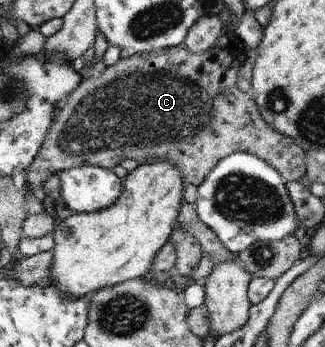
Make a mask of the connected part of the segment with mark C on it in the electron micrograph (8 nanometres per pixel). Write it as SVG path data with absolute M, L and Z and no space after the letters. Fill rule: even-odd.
M226 29L224 30L221 43L216 43L216 45L207 49L205 52L195 54L188 48L184 49L184 47L172 46L161 49L158 52L133 53L127 58L120 58L114 65L107 67L100 77L84 79L79 83L79 86L74 91L70 92L68 97L62 101L62 105L59 107L58 113L53 119L52 127L49 128L48 135L45 137L45 141L41 145L40 151L37 153L36 159L34 159L33 163L25 170L25 183L27 184L29 191L41 196L42 183L44 183L50 175L57 174L62 170L78 166L100 166L112 169L112 167L116 167L116 165L120 164L120 161L124 158L134 159L134 161L137 161L139 164L144 162L155 162L156 160L168 160L180 170L186 185L194 184L195 186L199 186L209 174L209 171L222 158L236 152L248 152L267 161L274 169L277 169L280 172L280 175L282 175L286 182L300 182L302 177L306 175L306 163L304 162L305 151L295 142L295 140L290 139L288 136L283 136L281 133L278 133L277 130L272 129L262 119L258 106L254 103L251 94L244 93L237 86L238 70L247 59L245 51L245 43L235 35L234 31Z

